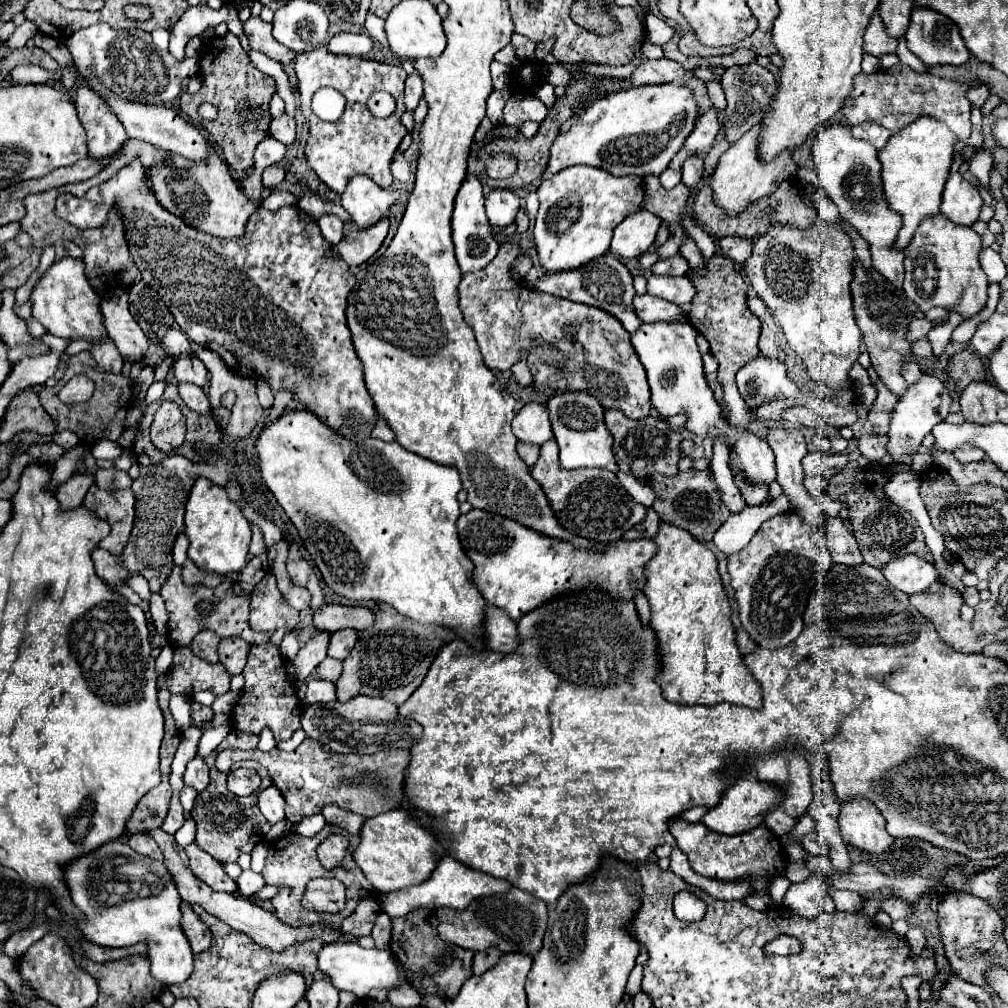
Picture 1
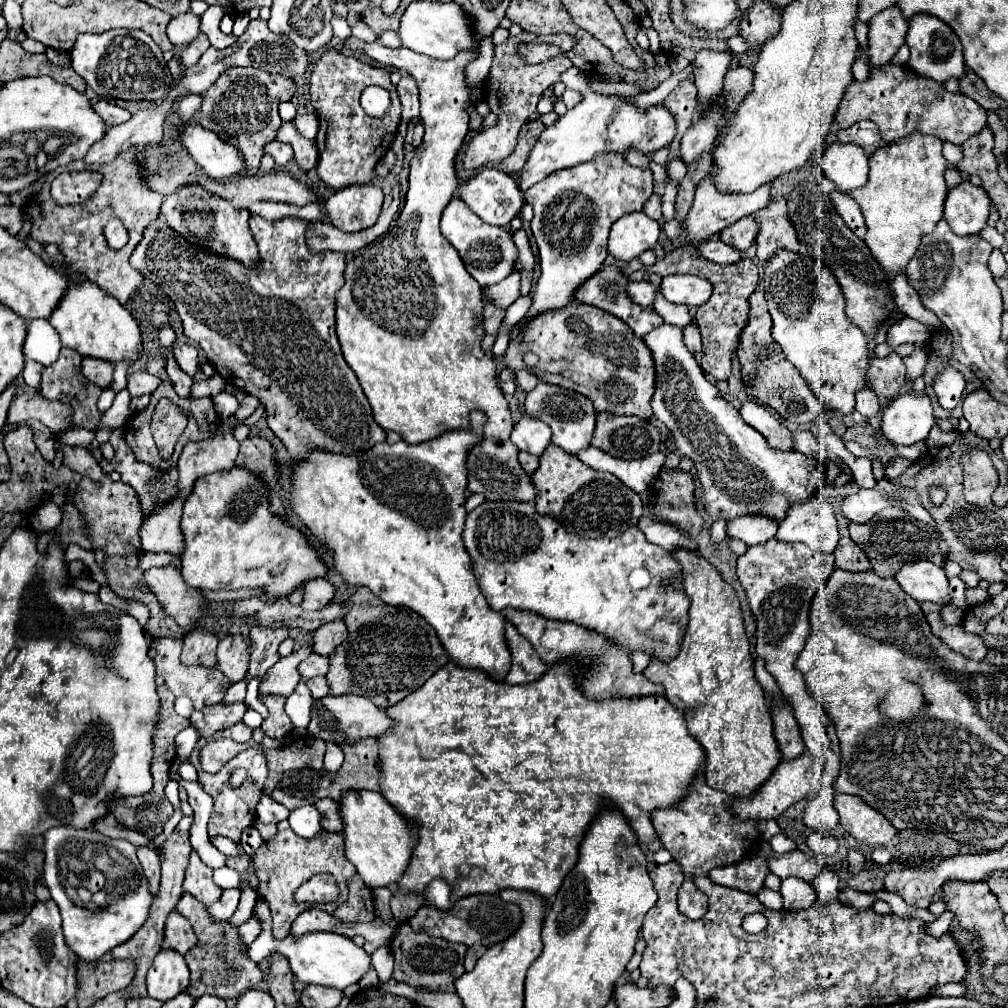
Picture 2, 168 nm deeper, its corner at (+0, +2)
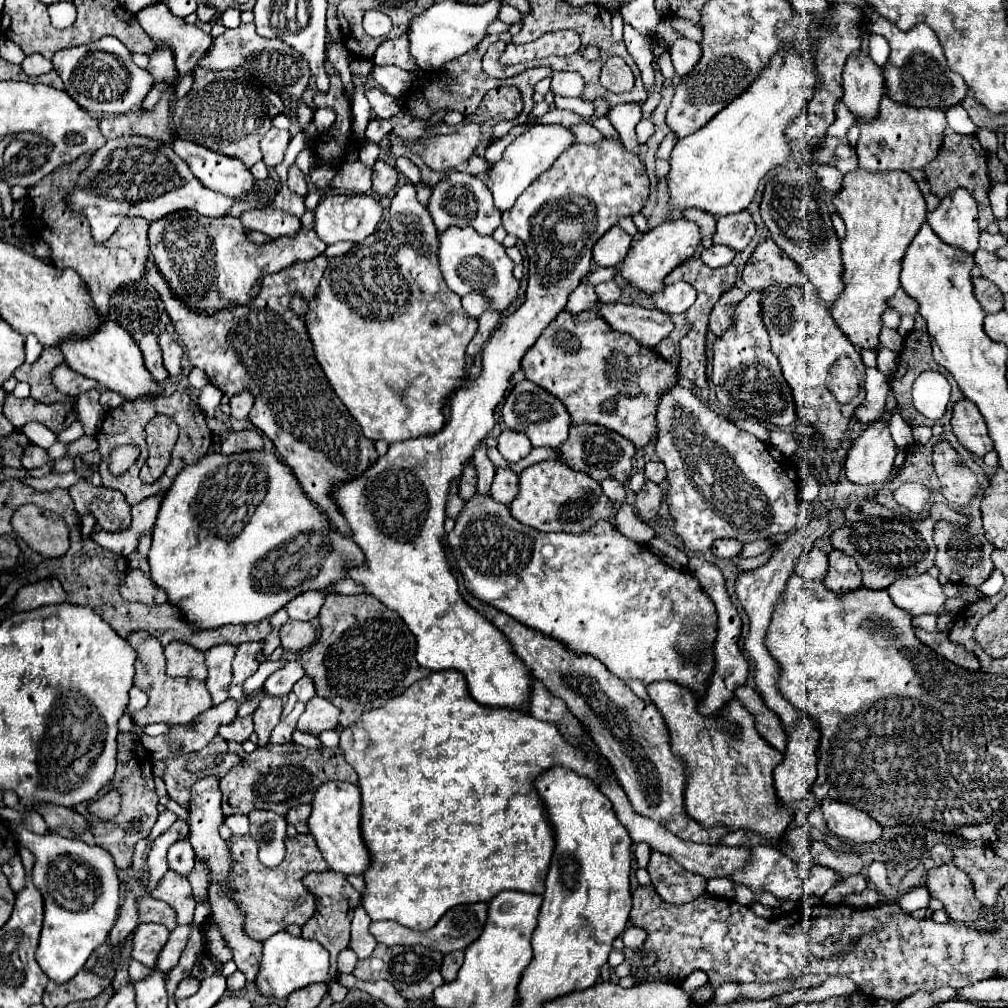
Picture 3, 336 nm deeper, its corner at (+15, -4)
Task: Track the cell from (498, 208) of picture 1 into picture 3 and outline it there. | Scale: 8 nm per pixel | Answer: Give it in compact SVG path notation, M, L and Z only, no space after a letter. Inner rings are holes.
M451 172L445 180L437 182L437 186L433 186L427 210L431 212L433 222L439 232L443 232L449 226L461 226L461 228L473 226L479 234L491 234L501 224L501 212L495 208L485 182L473 174L463 174L463 172ZM447 204L465 204L465 214L451 212Z

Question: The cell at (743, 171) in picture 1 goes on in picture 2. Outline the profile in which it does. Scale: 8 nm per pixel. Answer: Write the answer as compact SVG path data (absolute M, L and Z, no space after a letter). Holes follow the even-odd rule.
M712 172L702 180L702 184L698 186L696 190L696 196L694 196L694 202L692 202L692 208L686 216L686 220L680 224L682 226L682 232L678 238L670 240L670 246L672 248L680 248L680 246L686 246L686 244L696 244L700 240L706 240L706 238L712 238L716 234L720 234L726 226L734 224L736 220L748 216L748 214L754 214L762 208L768 206L768 194L770 194L770 186L772 184L766 184L764 188L758 188L756 192L752 194L744 194L744 196L728 196L728 194L722 194L722 192L716 192L716 188L712 188Z

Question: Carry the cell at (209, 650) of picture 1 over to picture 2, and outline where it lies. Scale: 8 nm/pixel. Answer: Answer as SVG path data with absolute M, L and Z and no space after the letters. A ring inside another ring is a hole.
M192 630L184 636L184 648L182 648L182 662L186 666L200 664L200 666L216 666L216 646L218 636L212 636L210 632Z

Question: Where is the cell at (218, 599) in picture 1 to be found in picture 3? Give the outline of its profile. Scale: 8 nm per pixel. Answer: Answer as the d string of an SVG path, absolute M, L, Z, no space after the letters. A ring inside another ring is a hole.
M131 570L121 584L121 596L129 602L141 602L147 606L159 606L167 602L167 594L155 590L151 580L141 570Z

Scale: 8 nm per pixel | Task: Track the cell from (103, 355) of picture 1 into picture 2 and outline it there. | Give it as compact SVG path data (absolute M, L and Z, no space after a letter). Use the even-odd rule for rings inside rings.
M84 358L82 360L82 374L86 380L90 380L92 384L106 388L112 382L112 374L114 374L114 364L110 362L102 362L102 360L90 360Z

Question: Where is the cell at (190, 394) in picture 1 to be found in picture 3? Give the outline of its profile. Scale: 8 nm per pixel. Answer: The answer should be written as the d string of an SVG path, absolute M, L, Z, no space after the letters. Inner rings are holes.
M147 334L141 342L139 342L139 348L143 352L143 360L145 360L145 366L147 370L151 372L151 376L157 380L157 382L165 382L167 380L167 370L163 366L163 360L161 360L161 348L157 344L157 336L153 334Z

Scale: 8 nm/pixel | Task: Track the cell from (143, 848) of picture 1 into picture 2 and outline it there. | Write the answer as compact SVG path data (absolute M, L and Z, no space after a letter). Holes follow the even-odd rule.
M140 846L138 848L138 860L142 864L144 876L148 878L148 890L150 890L152 896L156 896L158 884L160 884L160 858L154 850L150 850L146 846Z

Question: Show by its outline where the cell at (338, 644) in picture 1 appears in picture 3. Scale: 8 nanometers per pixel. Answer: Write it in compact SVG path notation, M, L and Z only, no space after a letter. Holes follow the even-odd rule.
M289 620L287 624L283 624L283 628L279 630L283 648L299 654L301 650L307 650L315 640L317 640L317 630L313 628L311 622L295 622Z

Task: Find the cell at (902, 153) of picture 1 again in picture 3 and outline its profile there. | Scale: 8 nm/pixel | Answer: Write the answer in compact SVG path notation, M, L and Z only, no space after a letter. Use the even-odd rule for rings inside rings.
M853 170L843 178L843 190L833 196L833 206L841 214L847 234L841 242L841 256L843 256L843 282L845 290L841 296L829 306L831 316L835 318L837 326L843 330L843 334L859 348L873 348L879 346L879 330L881 330L881 314L887 310L887 298L897 292L899 288L899 270L901 270L901 258L905 256L905 250L909 242L917 236L917 230L923 226L927 216L927 204L925 198L917 186L917 182L901 170L881 170L881 172L869 172L869 170Z

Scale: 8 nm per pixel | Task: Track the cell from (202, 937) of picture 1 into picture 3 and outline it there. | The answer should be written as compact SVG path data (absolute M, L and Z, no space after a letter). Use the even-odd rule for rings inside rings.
M139 924L133 938L133 958L143 966L157 966L157 954L169 940L169 930L161 924Z

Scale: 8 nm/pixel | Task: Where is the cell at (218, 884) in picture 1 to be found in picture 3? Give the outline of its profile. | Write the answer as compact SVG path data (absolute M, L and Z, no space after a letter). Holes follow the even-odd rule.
M169 870L163 880L157 884L157 888L151 894L157 900L167 902L177 912L177 924L187 924L193 920L195 912L195 898L189 886L189 880L173 870Z

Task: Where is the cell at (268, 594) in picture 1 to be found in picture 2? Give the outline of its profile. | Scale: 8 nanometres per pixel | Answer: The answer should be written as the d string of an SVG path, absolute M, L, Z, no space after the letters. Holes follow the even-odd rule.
M252 628L250 630L250 670L252 678L262 678L270 666L280 660L278 646L288 638L288 628Z

